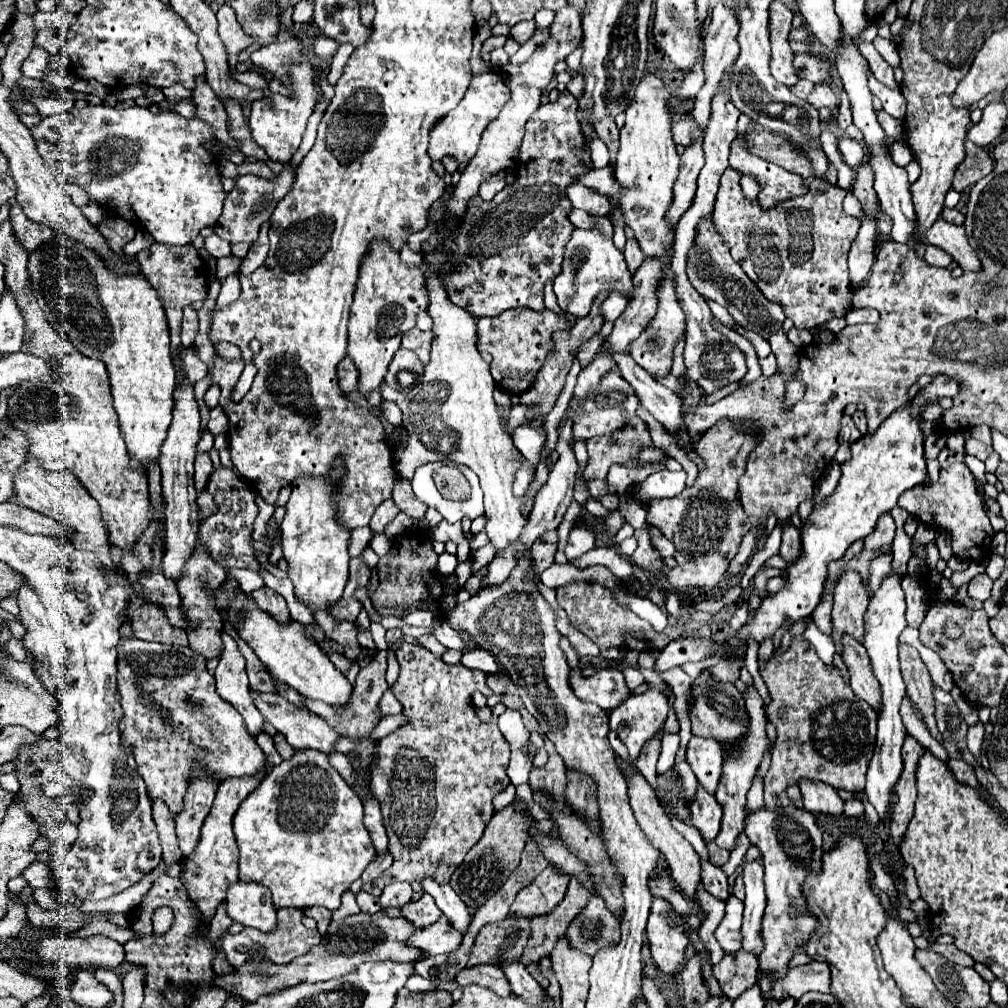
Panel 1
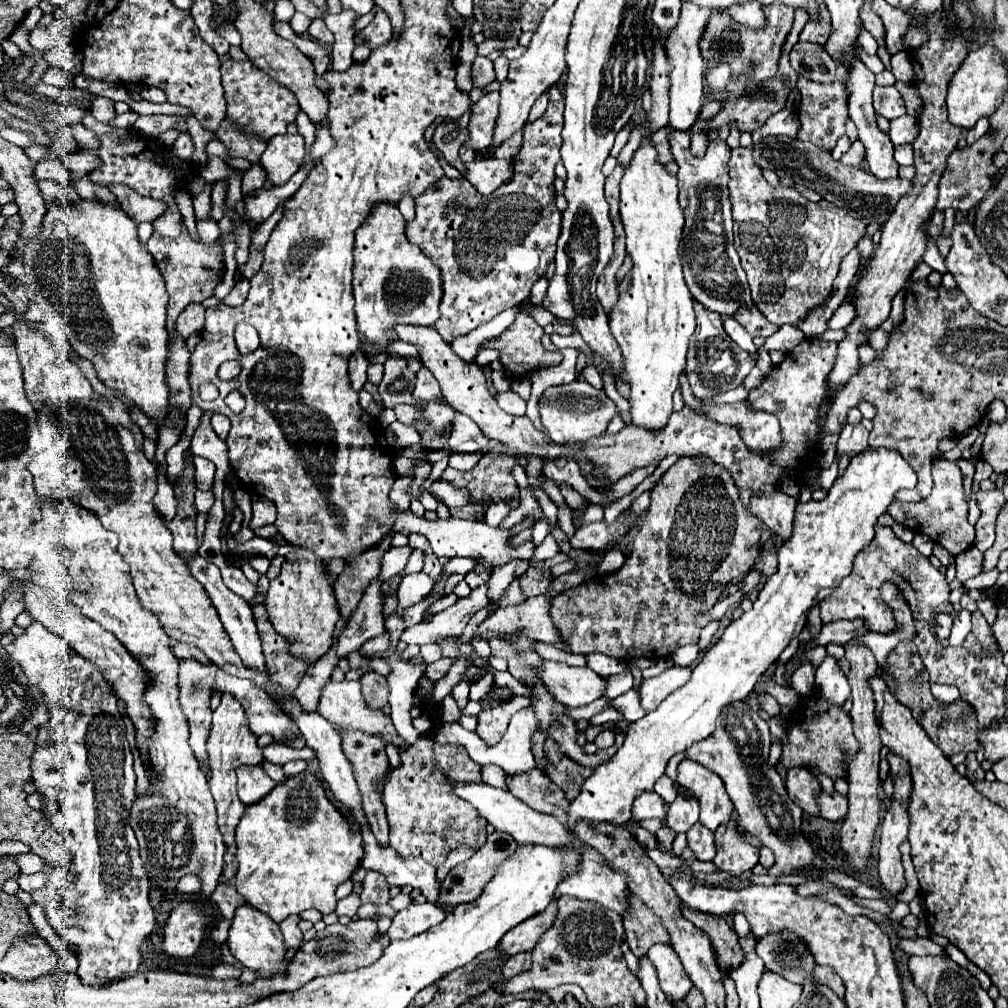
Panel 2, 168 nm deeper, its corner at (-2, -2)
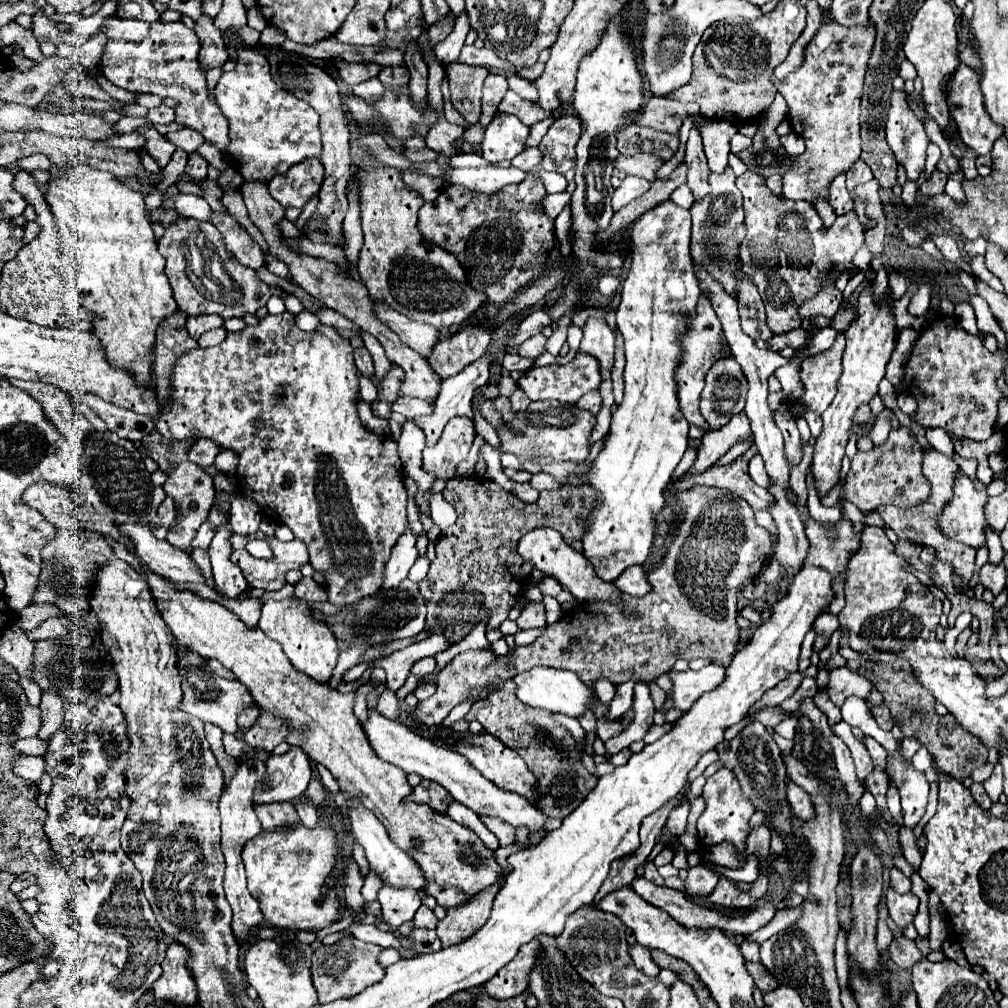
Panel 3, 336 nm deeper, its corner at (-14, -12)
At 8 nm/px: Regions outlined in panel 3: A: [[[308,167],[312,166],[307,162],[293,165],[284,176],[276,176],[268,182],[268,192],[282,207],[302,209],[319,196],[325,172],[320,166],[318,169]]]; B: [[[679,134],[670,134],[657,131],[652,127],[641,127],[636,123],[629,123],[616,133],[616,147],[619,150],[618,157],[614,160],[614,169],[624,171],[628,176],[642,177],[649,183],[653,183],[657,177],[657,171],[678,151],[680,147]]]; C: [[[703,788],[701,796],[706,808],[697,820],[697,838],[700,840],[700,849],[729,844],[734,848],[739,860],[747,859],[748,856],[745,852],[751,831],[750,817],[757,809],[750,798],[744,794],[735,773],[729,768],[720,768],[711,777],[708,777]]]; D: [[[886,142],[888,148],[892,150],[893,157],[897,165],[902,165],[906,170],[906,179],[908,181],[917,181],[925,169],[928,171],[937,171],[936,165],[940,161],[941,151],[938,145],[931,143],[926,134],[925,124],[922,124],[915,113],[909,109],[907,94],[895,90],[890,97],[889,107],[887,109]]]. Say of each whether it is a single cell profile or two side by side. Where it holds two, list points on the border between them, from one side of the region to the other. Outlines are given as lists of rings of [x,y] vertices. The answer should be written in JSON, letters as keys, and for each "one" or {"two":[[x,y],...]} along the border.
{"A":"one","B":{"two":[[619,154],[632,155],[648,152],[663,162]]},"C":"one","D":{"two":[[930,142],[926,147],[926,168]]}}

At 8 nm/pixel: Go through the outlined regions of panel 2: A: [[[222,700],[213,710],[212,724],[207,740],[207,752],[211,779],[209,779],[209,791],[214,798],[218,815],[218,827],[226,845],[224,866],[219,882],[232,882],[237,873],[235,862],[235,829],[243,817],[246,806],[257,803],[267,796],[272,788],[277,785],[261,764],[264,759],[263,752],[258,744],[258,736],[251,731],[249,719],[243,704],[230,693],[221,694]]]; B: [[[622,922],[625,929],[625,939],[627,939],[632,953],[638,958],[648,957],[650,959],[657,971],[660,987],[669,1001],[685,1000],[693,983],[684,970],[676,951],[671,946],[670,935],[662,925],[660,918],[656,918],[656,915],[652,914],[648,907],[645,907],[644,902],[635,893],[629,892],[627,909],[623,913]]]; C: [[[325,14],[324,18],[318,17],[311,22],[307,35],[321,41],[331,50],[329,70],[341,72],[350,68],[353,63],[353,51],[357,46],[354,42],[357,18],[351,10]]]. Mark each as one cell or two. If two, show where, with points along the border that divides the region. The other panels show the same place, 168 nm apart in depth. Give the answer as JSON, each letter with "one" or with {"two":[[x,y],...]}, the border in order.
{"A":{"two":[[260,765],[243,764],[235,771],[236,794],[246,805]]},"B":{"two":[[670,943],[664,941],[654,944],[645,956]]},"C":{"two":[[323,18],[325,26],[333,35],[330,49]]}}

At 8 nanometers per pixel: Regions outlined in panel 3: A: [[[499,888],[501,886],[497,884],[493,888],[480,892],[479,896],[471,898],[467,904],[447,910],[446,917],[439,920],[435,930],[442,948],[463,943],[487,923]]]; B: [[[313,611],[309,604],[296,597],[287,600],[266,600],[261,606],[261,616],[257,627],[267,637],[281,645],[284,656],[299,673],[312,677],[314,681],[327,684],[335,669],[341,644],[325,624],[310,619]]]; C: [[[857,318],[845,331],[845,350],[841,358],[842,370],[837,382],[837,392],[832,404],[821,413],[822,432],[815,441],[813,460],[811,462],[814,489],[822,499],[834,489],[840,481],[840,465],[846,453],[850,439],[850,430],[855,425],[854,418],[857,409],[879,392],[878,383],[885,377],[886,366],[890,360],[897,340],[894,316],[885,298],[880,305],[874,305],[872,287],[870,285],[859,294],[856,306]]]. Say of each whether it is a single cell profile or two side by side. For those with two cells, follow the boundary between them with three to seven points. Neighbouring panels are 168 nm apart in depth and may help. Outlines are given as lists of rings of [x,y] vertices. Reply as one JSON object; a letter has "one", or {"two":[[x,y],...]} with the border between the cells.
{"A":"one","B":"one","C":"one"}

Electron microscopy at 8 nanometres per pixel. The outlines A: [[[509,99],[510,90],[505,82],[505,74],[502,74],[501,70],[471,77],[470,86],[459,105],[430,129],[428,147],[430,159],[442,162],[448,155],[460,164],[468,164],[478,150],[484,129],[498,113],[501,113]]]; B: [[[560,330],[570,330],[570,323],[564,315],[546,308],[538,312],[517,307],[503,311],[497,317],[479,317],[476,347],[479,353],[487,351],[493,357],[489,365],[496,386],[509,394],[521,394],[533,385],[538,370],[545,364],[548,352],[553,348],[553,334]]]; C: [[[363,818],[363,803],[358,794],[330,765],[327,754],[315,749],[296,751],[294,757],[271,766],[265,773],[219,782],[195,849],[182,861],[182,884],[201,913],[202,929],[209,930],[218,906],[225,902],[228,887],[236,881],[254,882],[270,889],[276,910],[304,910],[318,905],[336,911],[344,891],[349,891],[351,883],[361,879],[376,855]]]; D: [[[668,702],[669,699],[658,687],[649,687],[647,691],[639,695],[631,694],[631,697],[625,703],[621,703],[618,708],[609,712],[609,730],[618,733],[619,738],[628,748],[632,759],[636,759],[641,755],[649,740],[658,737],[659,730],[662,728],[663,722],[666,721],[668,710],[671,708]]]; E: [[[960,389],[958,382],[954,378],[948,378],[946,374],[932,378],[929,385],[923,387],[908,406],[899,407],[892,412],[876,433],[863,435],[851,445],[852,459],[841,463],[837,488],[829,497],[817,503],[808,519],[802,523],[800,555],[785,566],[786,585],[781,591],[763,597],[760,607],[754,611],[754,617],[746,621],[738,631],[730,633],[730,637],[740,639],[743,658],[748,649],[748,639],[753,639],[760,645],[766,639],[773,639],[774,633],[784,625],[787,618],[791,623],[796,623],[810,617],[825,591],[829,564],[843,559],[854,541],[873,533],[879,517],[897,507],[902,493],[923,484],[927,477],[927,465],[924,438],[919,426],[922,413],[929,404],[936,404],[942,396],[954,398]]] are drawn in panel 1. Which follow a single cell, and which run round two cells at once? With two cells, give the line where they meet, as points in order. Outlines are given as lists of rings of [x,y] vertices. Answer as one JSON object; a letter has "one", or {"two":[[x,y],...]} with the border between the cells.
{"A":"one","B":"one","C":{"two":[[264,773],[259,783],[239,804],[232,819],[232,832],[238,849],[239,880]]},"D":"one","E":"one"}

